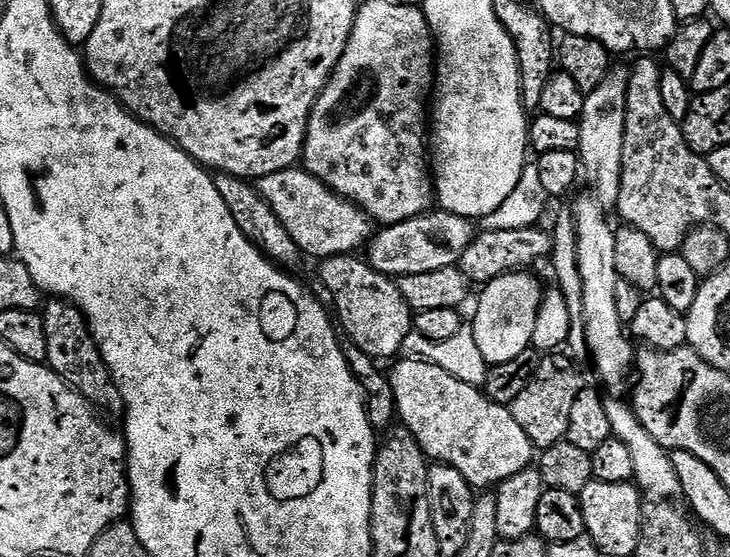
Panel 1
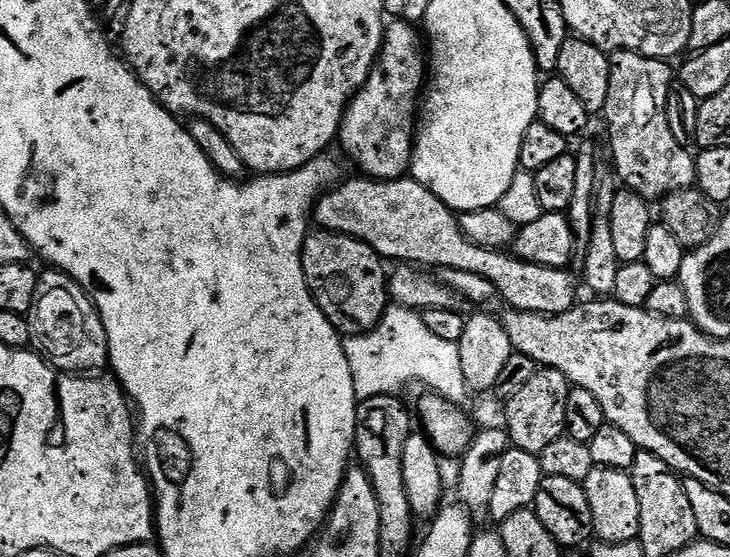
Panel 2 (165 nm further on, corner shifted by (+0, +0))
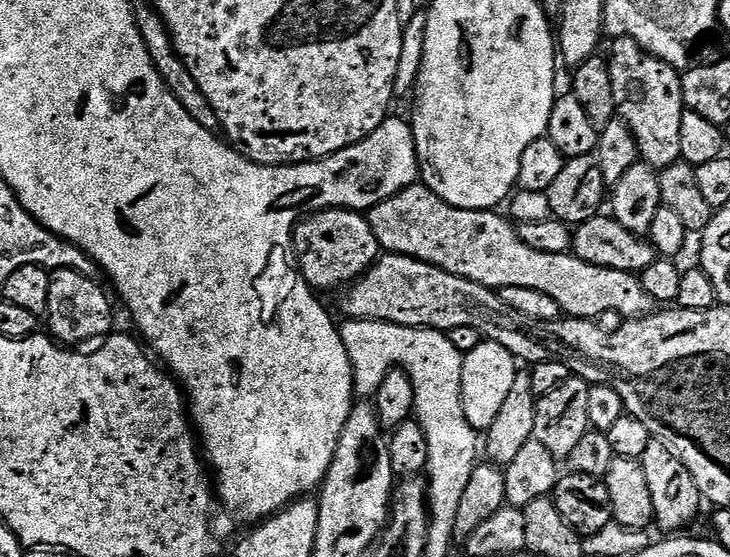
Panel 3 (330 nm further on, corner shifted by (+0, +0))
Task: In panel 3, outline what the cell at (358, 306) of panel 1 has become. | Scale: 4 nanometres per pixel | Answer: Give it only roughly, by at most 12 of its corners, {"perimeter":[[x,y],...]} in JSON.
{"perimeter":[[326,208],[293,227],[309,288],[343,289],[381,246],[361,213]]}

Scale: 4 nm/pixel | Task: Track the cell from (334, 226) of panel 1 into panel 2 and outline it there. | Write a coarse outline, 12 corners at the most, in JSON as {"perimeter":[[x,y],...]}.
{"perimeter":[[345,179],[326,232],[385,261],[466,270],[518,312],[577,303],[571,271],[485,250],[418,181]]}

